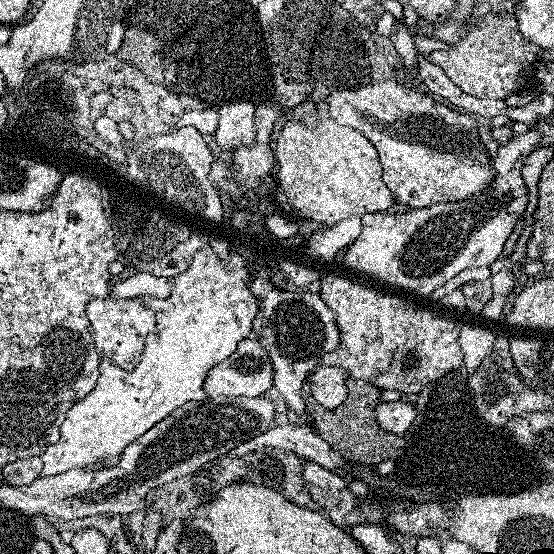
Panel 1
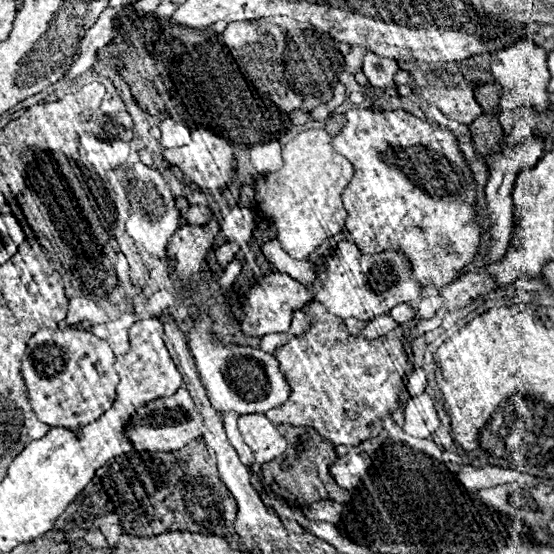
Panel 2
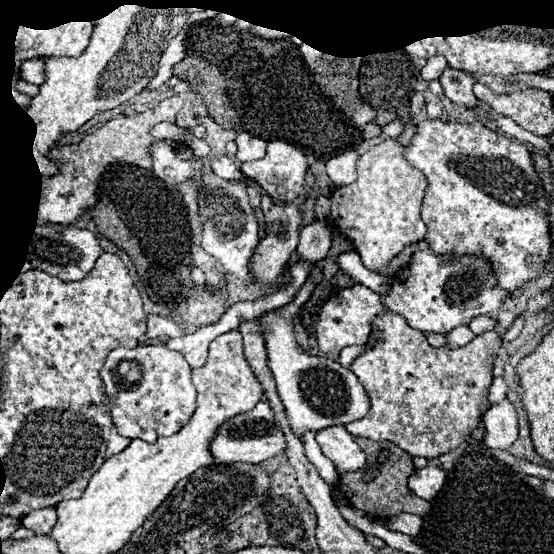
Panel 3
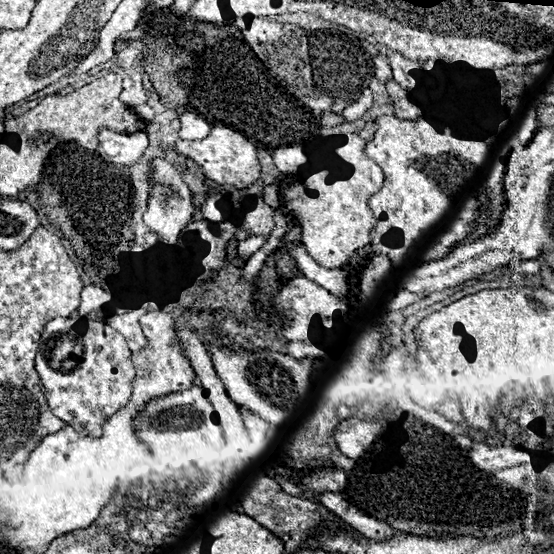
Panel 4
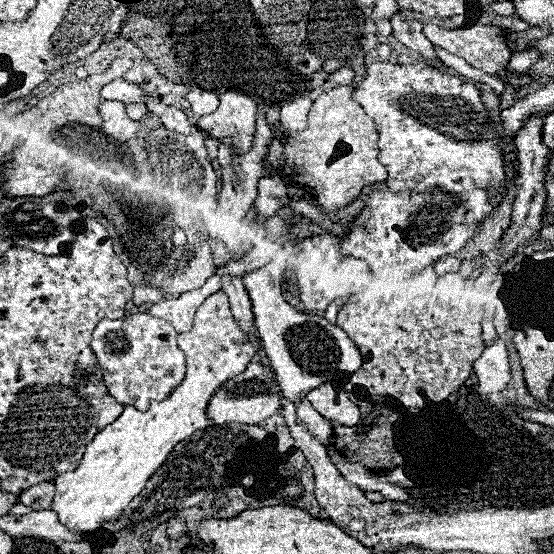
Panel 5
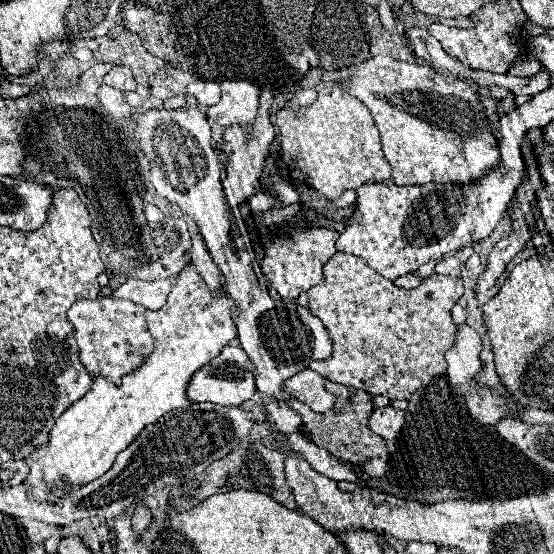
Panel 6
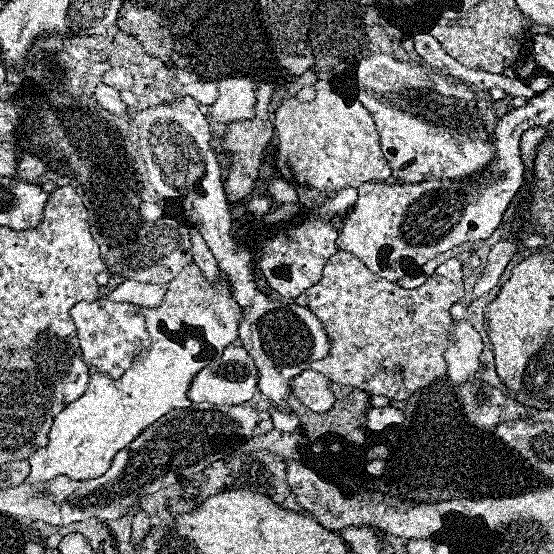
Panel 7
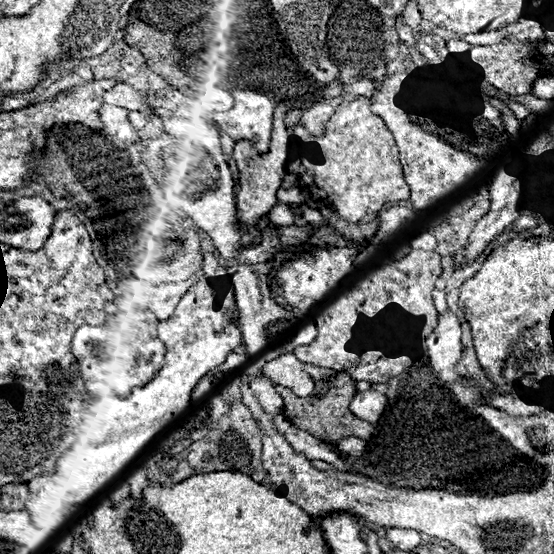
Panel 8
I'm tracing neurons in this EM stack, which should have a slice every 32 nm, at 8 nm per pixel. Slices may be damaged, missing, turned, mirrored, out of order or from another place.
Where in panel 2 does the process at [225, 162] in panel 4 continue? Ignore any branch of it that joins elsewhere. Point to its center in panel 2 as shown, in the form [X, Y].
[208, 160]

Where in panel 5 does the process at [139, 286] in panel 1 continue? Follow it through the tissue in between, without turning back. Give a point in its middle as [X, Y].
[182, 311]

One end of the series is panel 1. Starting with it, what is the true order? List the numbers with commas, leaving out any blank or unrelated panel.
1, 7, 6, 8, 5, 3, 2, 4

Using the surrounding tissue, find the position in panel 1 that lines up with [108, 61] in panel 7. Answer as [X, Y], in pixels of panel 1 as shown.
[111, 92]

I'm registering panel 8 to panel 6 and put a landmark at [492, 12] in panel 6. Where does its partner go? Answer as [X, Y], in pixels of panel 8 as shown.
[510, 30]

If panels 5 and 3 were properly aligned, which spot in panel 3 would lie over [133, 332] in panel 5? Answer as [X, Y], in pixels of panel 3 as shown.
[145, 364]

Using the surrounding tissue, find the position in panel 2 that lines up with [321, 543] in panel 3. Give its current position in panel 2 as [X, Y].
[241, 529]

